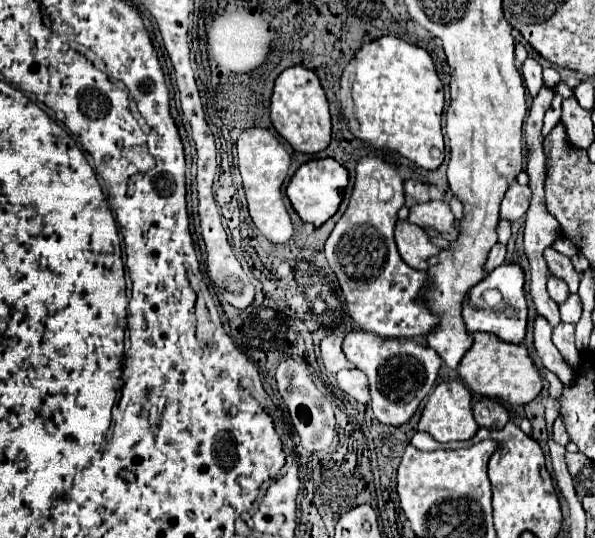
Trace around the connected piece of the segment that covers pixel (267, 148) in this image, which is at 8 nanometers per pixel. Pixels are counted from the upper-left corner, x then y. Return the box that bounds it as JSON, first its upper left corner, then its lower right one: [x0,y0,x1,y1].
[238,129,292,243]

